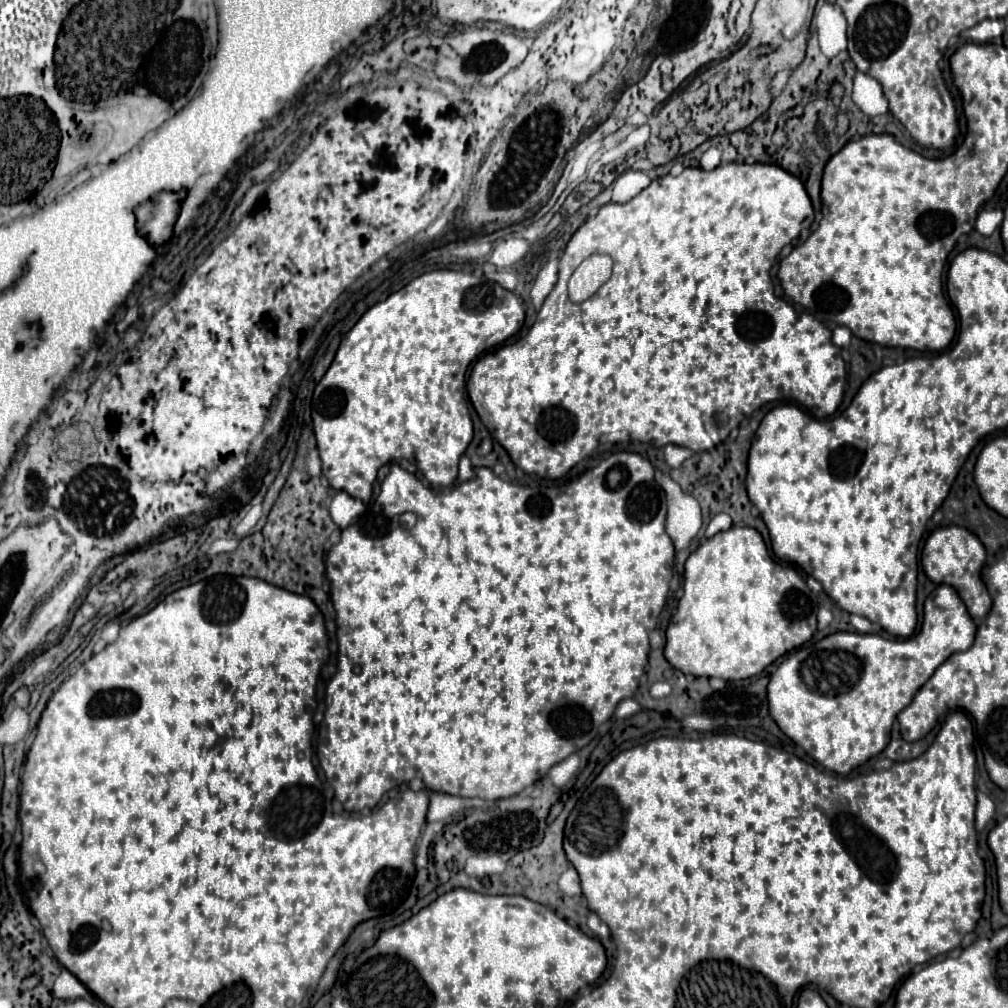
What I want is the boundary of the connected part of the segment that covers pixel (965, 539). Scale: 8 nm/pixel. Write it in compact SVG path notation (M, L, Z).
M946 526L946 528L934 530L922 548L922 568L924 568L926 576L934 584L952 586L958 592L958 596L962 598L962 602L966 604L968 614L972 618L984 618L992 604L992 598L990 598L986 586L982 584L982 576L980 576L982 564L986 564L986 550L984 550L982 542L972 532L968 532L966 528L960 528L960 526Z

